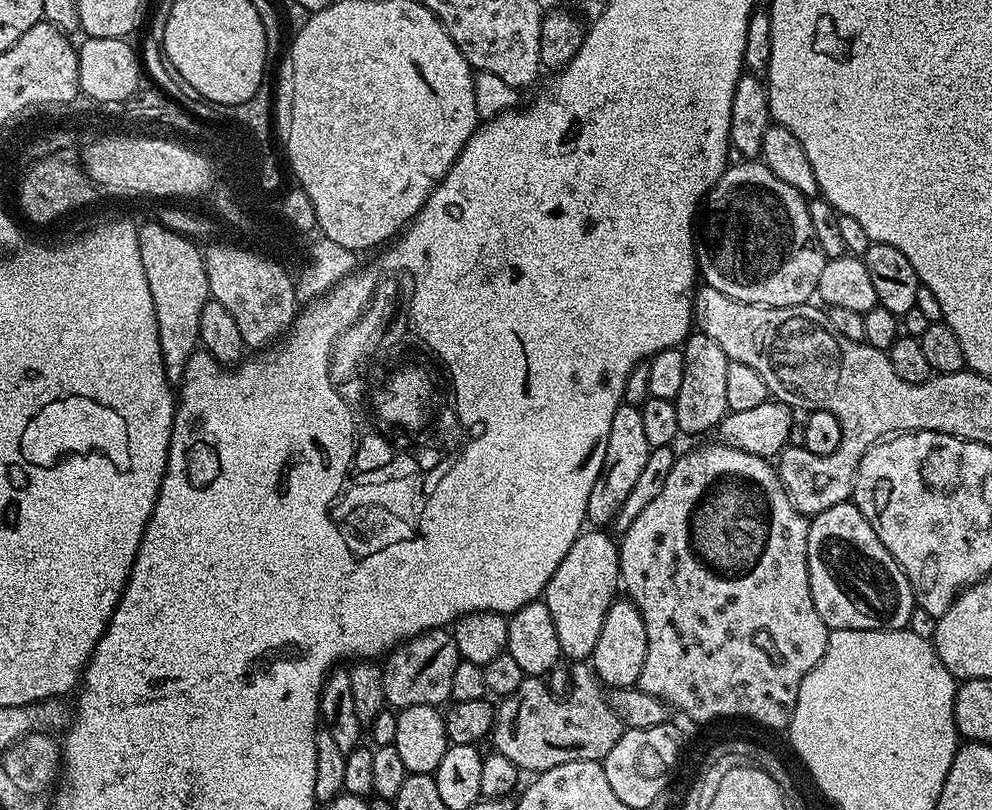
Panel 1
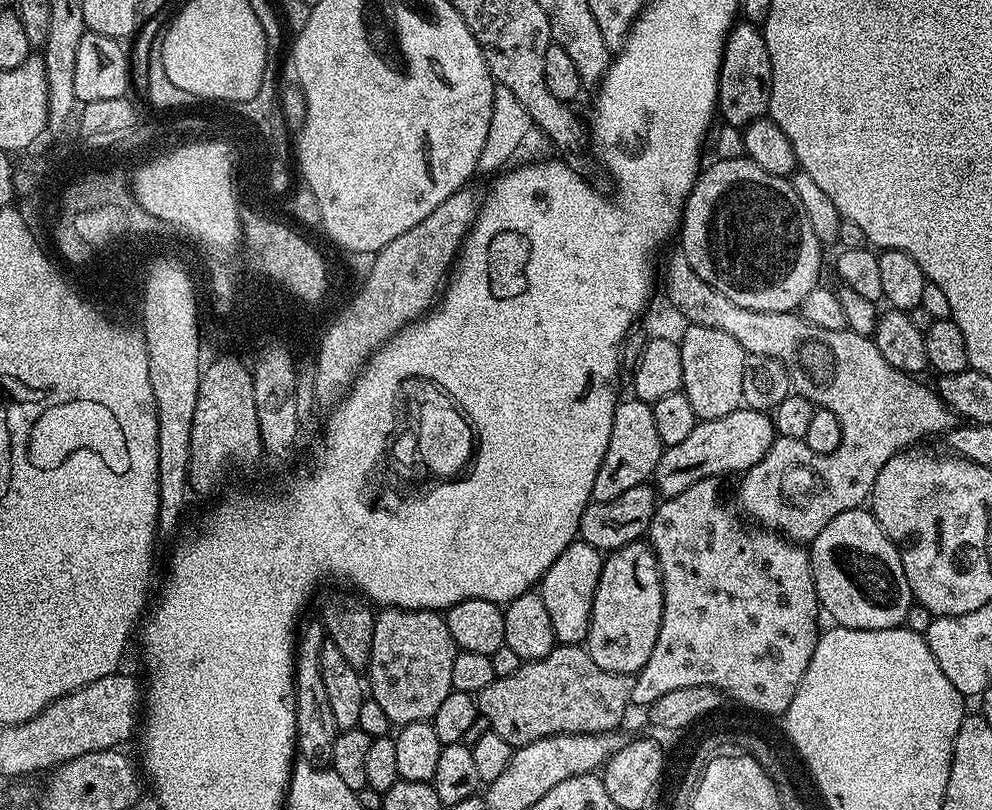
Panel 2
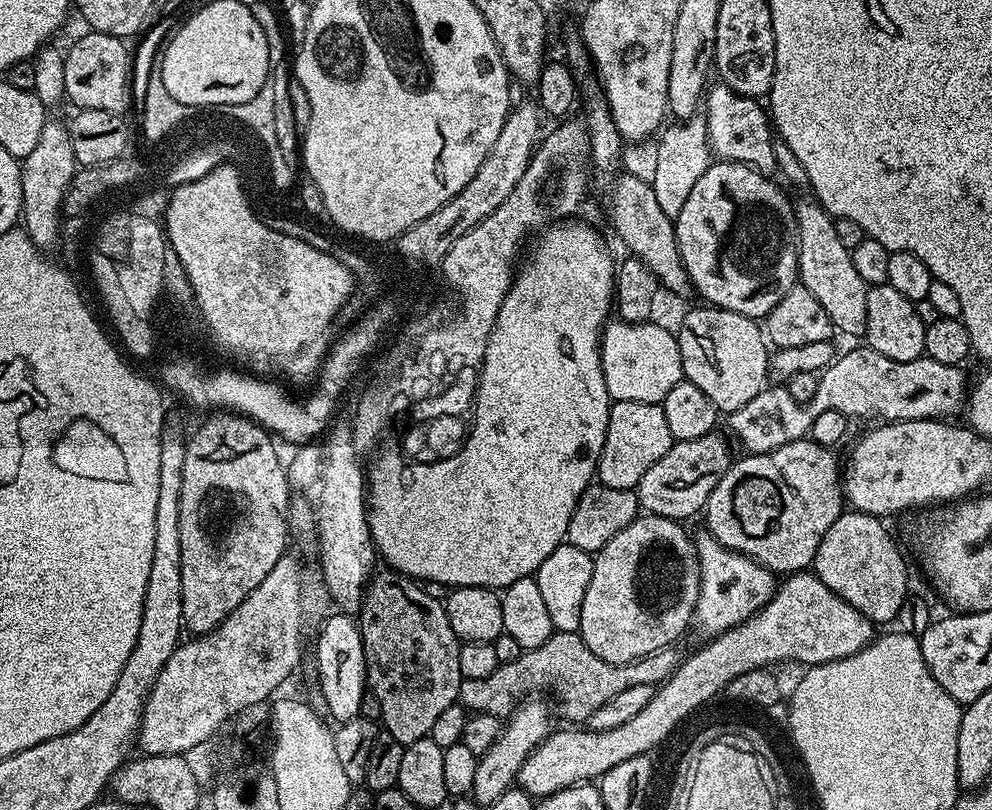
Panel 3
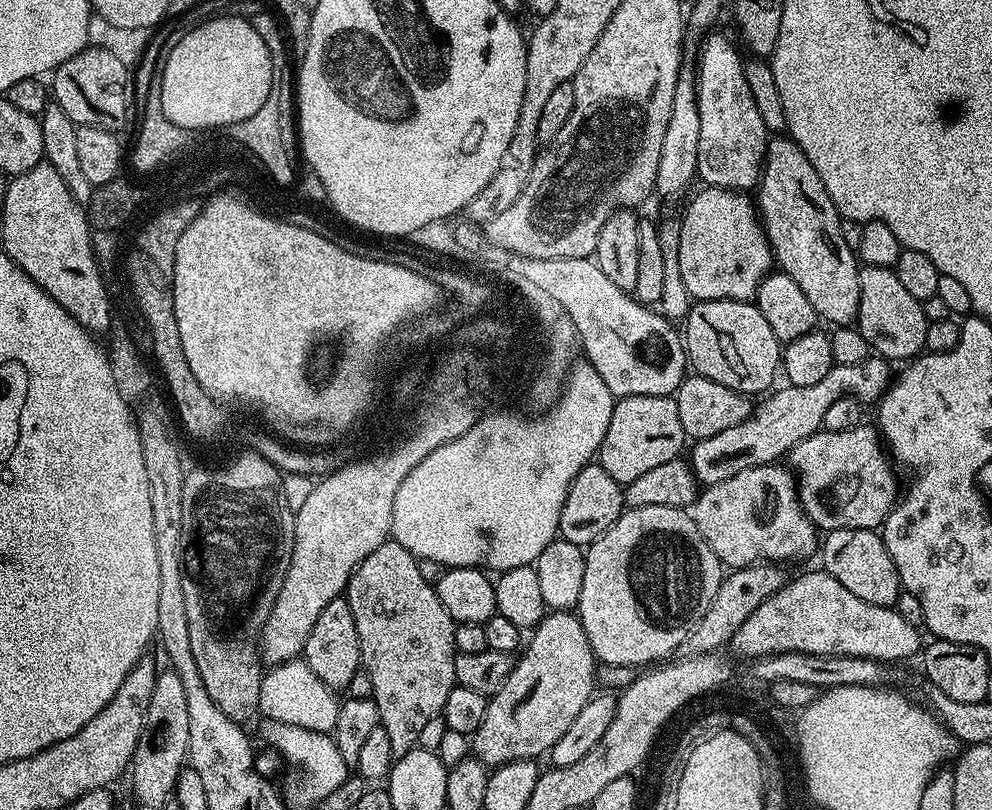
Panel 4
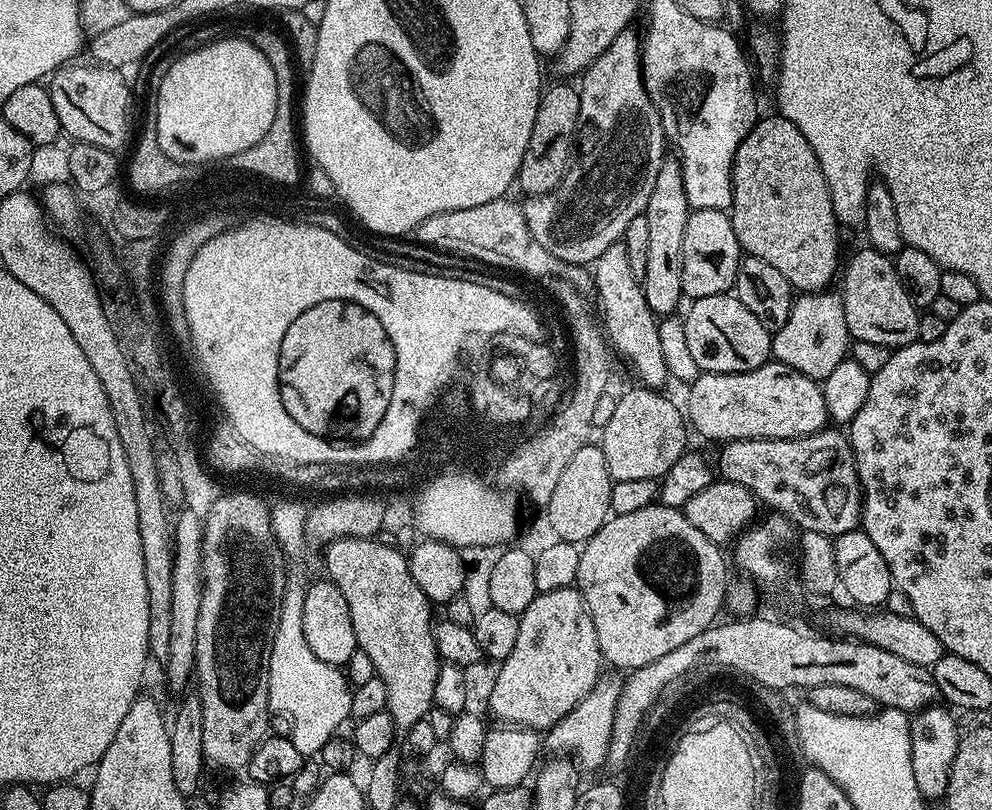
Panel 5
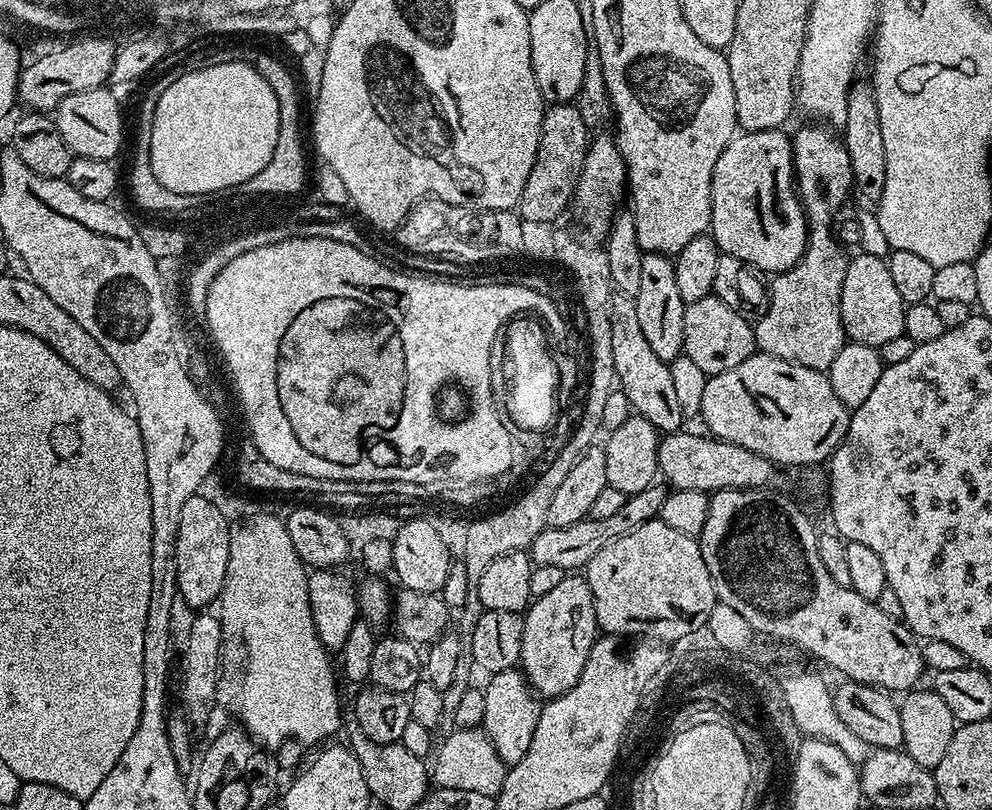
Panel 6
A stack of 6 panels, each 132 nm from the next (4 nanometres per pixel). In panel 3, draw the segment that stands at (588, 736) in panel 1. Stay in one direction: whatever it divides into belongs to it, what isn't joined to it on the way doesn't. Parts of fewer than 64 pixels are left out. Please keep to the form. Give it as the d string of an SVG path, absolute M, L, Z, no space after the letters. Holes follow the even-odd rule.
M553 631L552 636L542 642L542 646L521 651L514 662L498 664L486 678L461 679L459 703L472 714L507 718L537 688L540 692L552 692L556 699L555 707L558 712L560 707L561 714L568 719L565 721L587 722L594 710L606 706L610 698L618 698L622 690L630 690L630 686L639 684L663 684L680 665L682 652L678 649L679 647L669 646L654 654L646 654L634 662L611 664L598 658L598 654L594 654L594 650L586 646L579 632Z

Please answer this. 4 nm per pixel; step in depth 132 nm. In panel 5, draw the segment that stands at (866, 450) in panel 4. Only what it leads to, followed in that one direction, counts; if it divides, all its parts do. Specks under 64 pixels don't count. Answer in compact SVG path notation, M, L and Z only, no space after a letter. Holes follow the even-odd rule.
M825 430L781 440L729 440L714 464L723 479L750 490L761 505L769 504L773 513L791 520L797 529L835 538L861 527L862 489L851 442L843 431L832 431L836 432Z

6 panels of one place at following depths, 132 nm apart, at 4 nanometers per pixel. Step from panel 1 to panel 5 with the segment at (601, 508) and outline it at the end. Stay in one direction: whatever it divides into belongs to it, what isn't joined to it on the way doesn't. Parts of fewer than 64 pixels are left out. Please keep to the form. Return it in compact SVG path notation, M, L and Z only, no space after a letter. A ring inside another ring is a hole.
M635 386L623 397L617 399L614 406L614 414L610 417L610 422L602 426L604 432L598 437L598 443L602 454L606 454L606 470L610 470L613 481L621 480L630 482L637 478L646 478L647 480L659 481L660 477L678 462L680 455L689 447L688 436L690 437L690 428L686 423L685 413L668 396L663 396L663 391L654 388L645 388Z

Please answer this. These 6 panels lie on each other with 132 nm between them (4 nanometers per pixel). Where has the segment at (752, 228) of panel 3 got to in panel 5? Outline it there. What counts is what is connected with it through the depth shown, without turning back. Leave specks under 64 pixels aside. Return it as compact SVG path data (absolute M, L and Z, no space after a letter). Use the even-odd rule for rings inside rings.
M689 211L686 234L682 234L682 290L689 301L731 293L741 259L742 249L728 212Z

